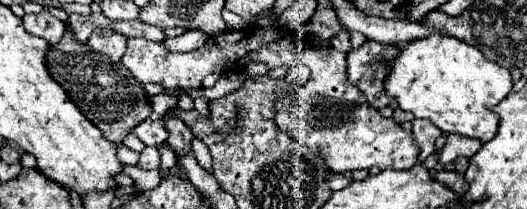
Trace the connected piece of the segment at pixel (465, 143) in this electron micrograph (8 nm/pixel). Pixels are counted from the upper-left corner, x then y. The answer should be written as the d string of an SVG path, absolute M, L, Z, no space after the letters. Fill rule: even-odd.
M450 133L450 135L446 135L446 143L444 143L442 151L438 153L438 163L446 167L446 165L452 163L456 157L472 157L480 147L482 147L482 141L466 139L466 137L462 137L462 135Z

